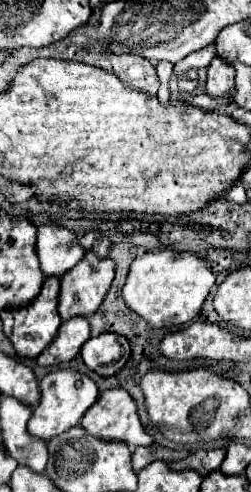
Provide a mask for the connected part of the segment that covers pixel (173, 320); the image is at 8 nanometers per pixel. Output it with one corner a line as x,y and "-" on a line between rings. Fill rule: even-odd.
159,248
149,250
133,260
121,292
127,306
145,318
151,328
179,328
199,314
201,304
215,284
215,278
217,276
211,268
211,262
203,260
201,256

